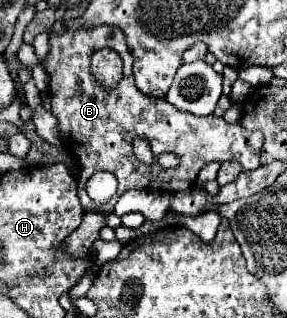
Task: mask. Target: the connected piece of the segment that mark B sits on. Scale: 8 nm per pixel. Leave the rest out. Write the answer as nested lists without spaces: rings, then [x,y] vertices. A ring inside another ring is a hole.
[[[93,26],[81,30],[63,30],[61,34],[49,32],[49,54],[41,62],[45,72],[49,74],[49,92],[53,96],[53,116],[59,120],[63,146],[69,144],[69,150],[79,158],[79,200],[85,210],[103,210],[111,212],[117,198],[129,188],[153,188],[175,194],[179,190],[187,190],[195,184],[199,170],[209,162],[225,162],[237,160],[243,164],[243,170],[255,170],[259,166],[259,150],[263,146],[263,136],[255,132],[247,132],[241,124],[227,124],[219,116],[199,118],[195,114],[179,112],[167,100],[147,98],[143,92],[135,88],[133,82],[133,62],[125,44],[125,36],[115,26]],[[111,48],[123,58],[123,78],[117,86],[105,88],[101,86],[91,72],[91,56],[95,50]],[[135,138],[145,138],[153,150],[153,162],[143,164],[131,152],[131,142]],[[171,152],[181,160],[177,168],[161,168],[157,162],[159,154]],[[97,172],[111,172],[119,186],[115,198],[107,204],[91,204],[91,198],[85,190],[87,180]]]

